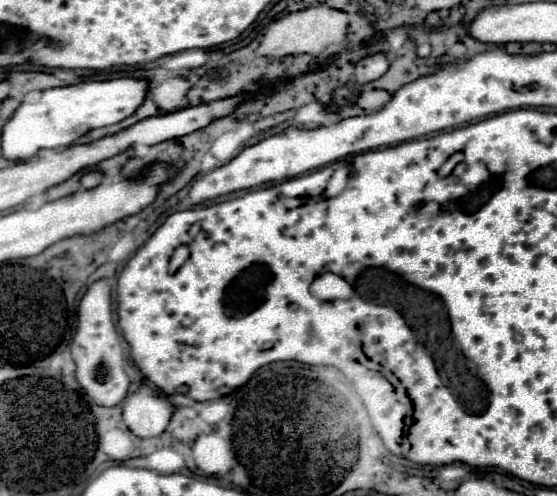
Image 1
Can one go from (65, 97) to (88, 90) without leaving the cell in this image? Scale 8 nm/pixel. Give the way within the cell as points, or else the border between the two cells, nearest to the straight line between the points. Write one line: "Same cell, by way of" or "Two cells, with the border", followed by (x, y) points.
Same cell, by way of (77, 96)

